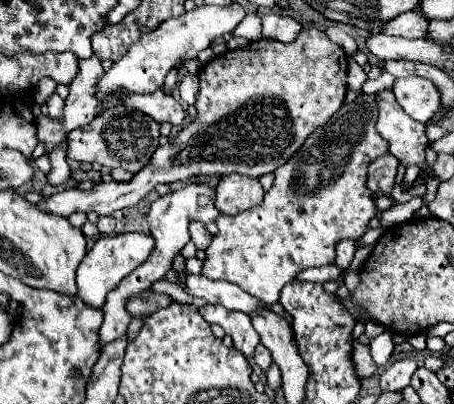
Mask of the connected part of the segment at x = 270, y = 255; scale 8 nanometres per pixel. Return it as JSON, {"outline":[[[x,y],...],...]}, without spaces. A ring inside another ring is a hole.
{"outline":[[[360,94],[354,102],[344,102],[342,108],[326,122],[326,126],[318,128],[318,132],[314,132],[314,136],[310,136],[310,140],[306,140],[306,144],[302,144],[302,148],[292,156],[292,160],[288,164],[284,164],[282,168],[278,168],[274,172],[274,186],[270,188],[270,192],[264,194],[264,200],[260,206],[254,206],[246,212],[240,212],[236,216],[220,216],[220,220],[216,222],[220,232],[212,238],[210,246],[206,248],[206,258],[204,258],[204,266],[202,266],[202,274],[206,278],[212,278],[212,280],[228,280],[236,286],[240,286],[244,292],[252,294],[254,298],[260,298],[264,304],[274,304],[278,302],[280,298],[280,290],[284,288],[284,284],[292,282],[296,278],[298,272],[306,270],[306,268],[312,268],[312,266],[326,266],[326,264],[334,264],[334,258],[336,258],[336,242],[342,240],[342,238],[352,238],[352,240],[358,240],[364,236],[364,232],[368,230],[368,222],[376,216],[376,208],[374,208],[374,198],[372,198],[372,192],[368,190],[366,186],[366,172],[368,172],[368,164],[374,162],[378,156],[386,154],[388,152],[388,144],[386,140],[380,136],[380,132],[376,130],[376,120],[378,120],[378,104],[376,104],[376,94]]]}

